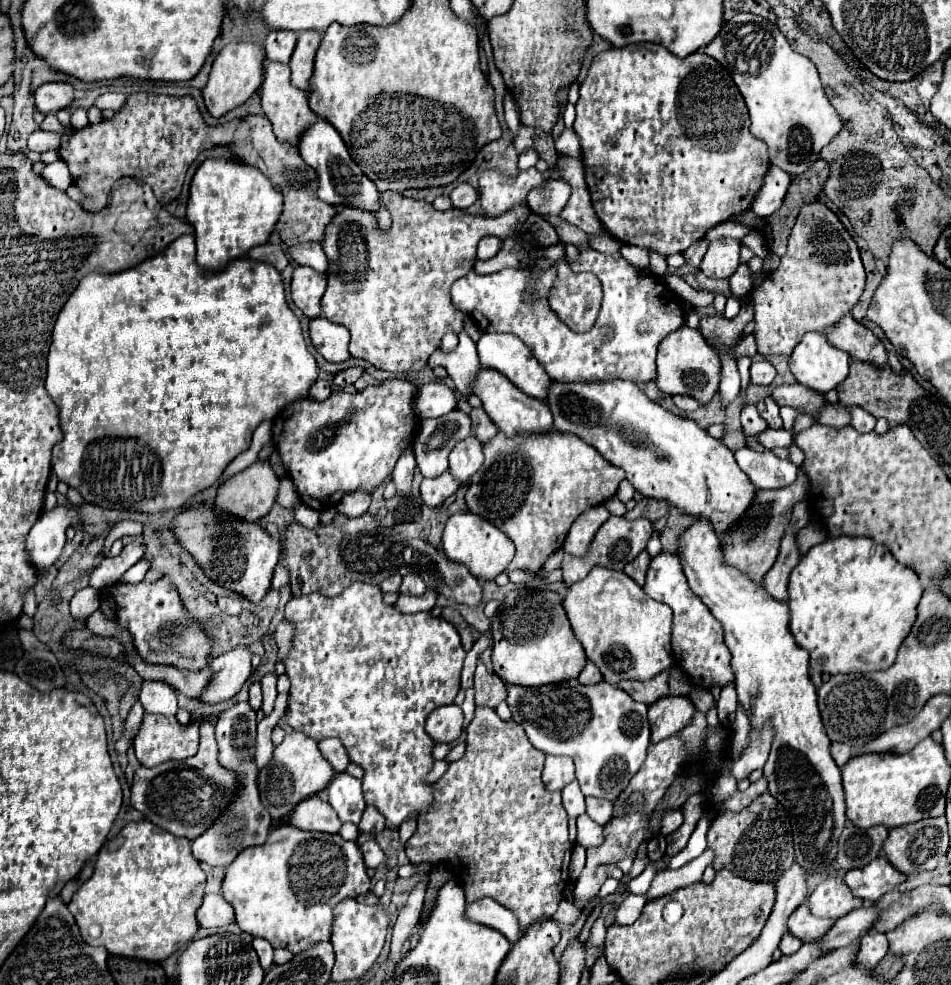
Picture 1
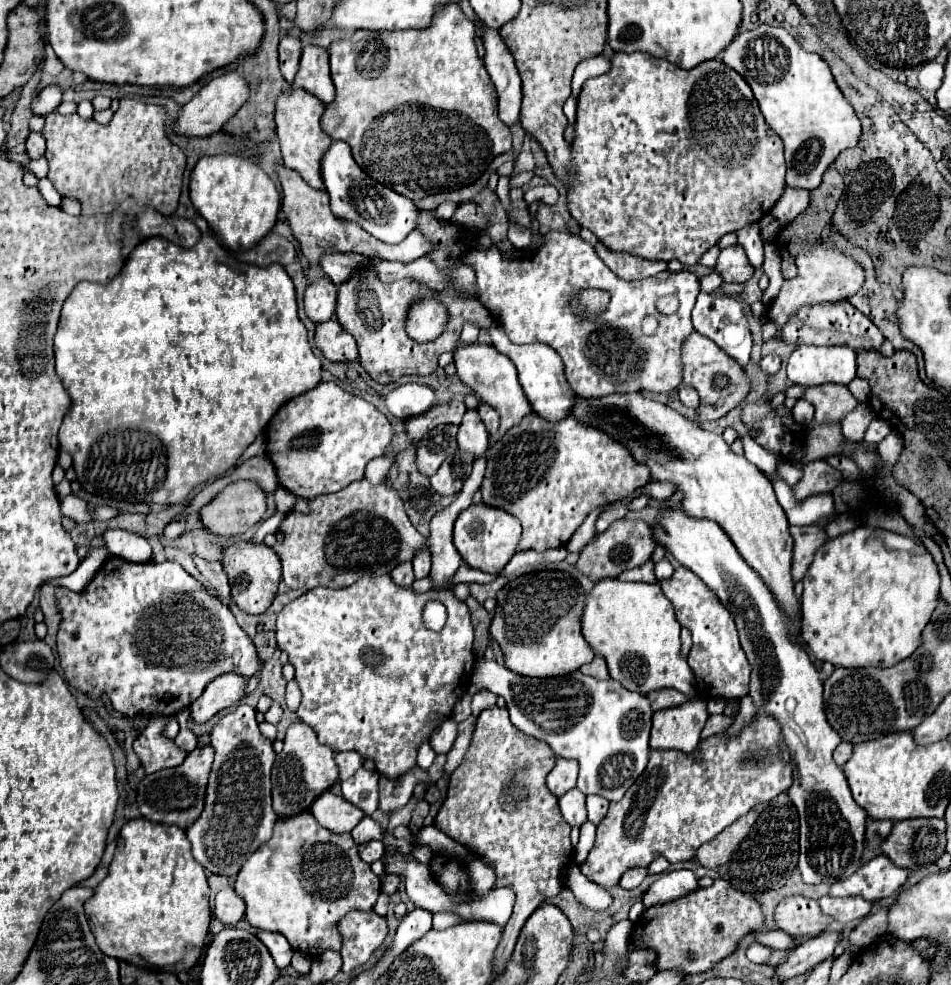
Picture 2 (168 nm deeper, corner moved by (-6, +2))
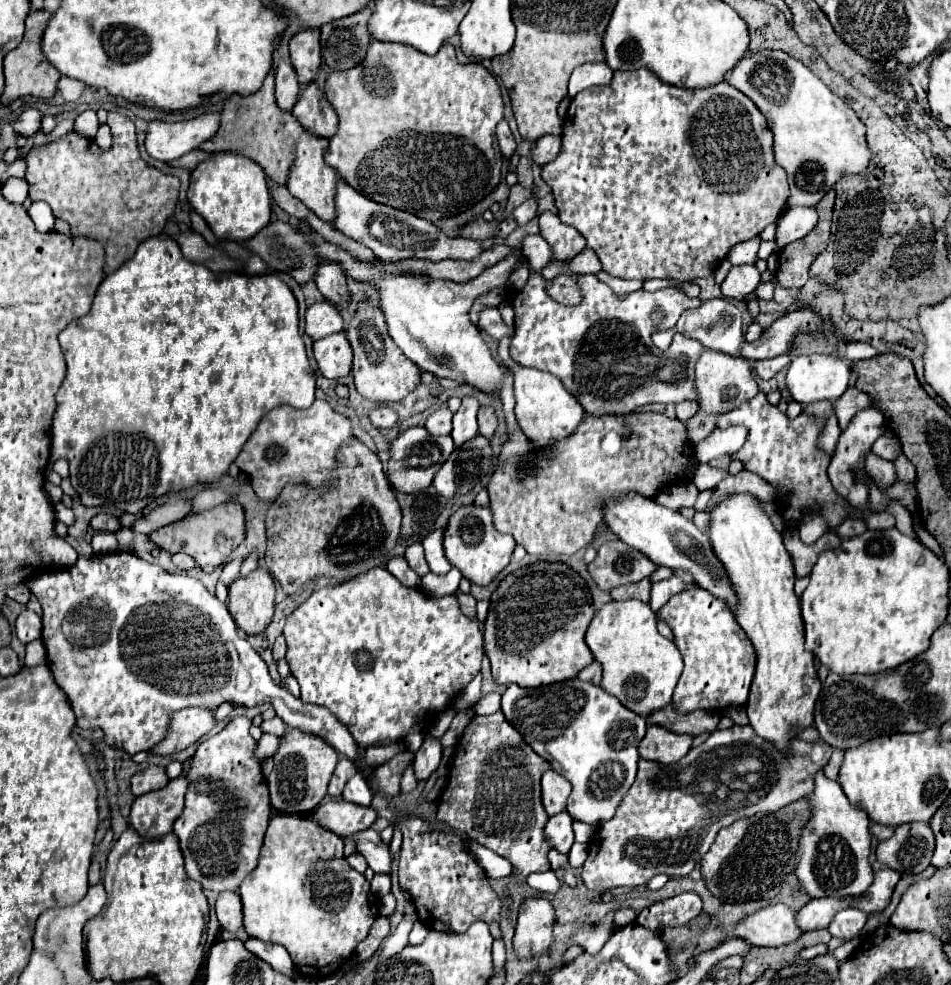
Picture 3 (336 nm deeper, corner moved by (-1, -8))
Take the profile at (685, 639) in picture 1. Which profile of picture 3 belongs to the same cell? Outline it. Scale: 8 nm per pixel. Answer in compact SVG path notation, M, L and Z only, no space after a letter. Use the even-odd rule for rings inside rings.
M692 587L672 597L658 611L658 619L670 625L674 645L684 659L684 671L672 697L676 711L722 711L726 707L740 707L746 703L756 669L756 653L752 651L744 629L736 623L730 607L722 599L716 599L700 587Z

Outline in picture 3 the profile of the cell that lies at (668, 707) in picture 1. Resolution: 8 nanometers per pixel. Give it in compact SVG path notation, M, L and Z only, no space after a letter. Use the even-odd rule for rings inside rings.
M648 725L638 751L642 759L656 763L676 763L692 747L692 735L676 735L660 725Z

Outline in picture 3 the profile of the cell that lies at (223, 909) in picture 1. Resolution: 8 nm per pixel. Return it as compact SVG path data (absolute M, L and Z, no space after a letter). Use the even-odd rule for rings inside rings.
M224 891L218 895L216 917L226 931L236 933L242 927L242 901L236 891Z

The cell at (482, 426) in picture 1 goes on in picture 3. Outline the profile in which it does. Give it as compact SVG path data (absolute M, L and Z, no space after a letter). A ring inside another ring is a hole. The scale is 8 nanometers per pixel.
M492 405L480 407L478 411L478 427L480 427L480 435L484 435L486 439L492 439L496 427L498 427L498 417Z

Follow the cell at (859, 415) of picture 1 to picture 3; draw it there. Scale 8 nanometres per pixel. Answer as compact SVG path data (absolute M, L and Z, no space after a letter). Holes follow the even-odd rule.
M880 435L872 447L872 453L882 457L882 459L888 459L888 461L896 461L896 457L902 453L902 445L900 441L894 437L894 435Z

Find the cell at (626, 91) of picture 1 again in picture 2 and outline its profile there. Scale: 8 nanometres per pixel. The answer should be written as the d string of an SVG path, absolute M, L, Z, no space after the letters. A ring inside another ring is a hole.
M613 53L609 73L601 77L593 77L583 85L583 91L577 99L577 123L575 123L575 141L571 143L575 169L577 169L577 183L569 189L569 211L575 221L595 233L605 247L611 251L627 251L645 259L653 261L671 261L679 259L683 265L695 265L699 257L711 249L725 233L737 231L749 223L759 221L769 213L775 201L781 197L785 189L785 159L783 159L783 141L767 127L759 105L753 97L751 87L747 81L739 77L731 67L727 67L719 59L705 61L689 71L653 57L649 53Z

